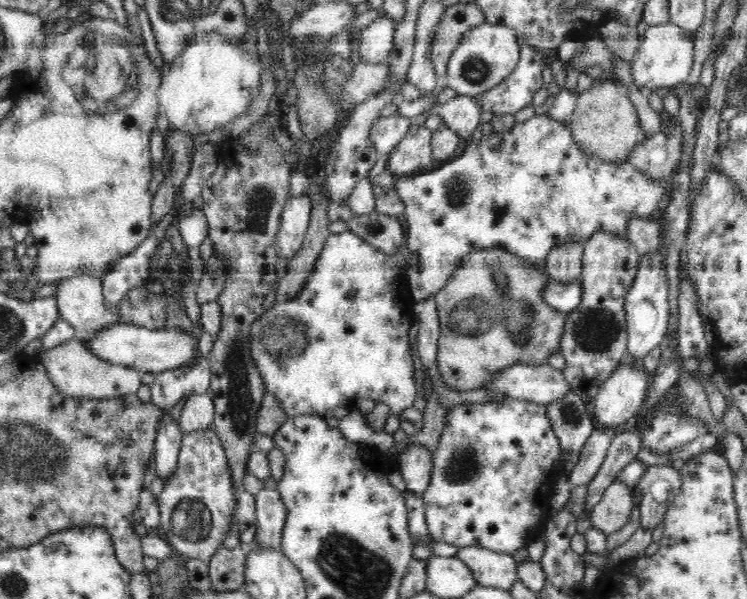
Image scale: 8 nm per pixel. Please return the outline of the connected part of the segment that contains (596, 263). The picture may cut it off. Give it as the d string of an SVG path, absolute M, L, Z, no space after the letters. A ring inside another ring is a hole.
M596 232L584 243L580 276L583 300L576 310L564 313L566 324L560 340L560 351L566 364L563 373L576 393L590 386L599 386L620 364L625 363L628 335L624 306L638 266L643 261L630 239L619 238L610 232Z

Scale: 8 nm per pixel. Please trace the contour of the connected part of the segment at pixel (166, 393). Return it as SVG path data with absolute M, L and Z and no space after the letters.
M201 357L198 364L190 366L190 368L164 370L164 372L157 373L155 381L152 383L151 401L163 410L174 408L194 394L206 393L210 388L211 377L210 365L204 357Z

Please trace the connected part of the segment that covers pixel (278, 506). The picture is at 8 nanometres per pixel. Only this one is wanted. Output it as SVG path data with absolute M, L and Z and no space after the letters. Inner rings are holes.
M272 486L264 487L255 496L256 536L255 546L278 549L282 530L286 524L287 510L282 495Z

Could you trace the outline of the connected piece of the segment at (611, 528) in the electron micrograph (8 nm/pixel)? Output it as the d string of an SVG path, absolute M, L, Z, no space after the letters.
M617 479L612 482L588 514L592 526L607 535L620 530L631 517L634 503L631 496L630 489L622 481Z

